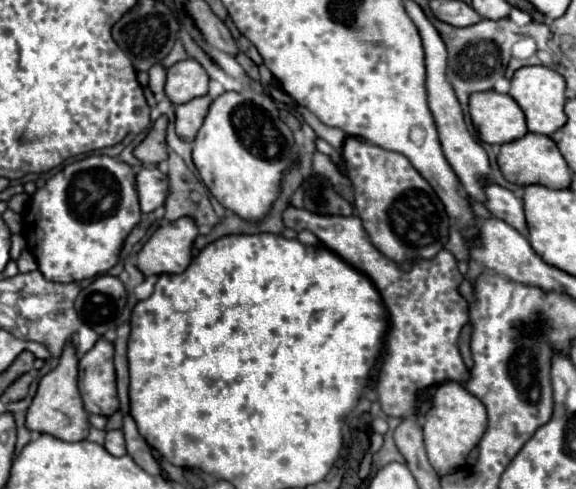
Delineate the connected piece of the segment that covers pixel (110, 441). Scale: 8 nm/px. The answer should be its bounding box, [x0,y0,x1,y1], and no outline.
[105,431,127,455]

